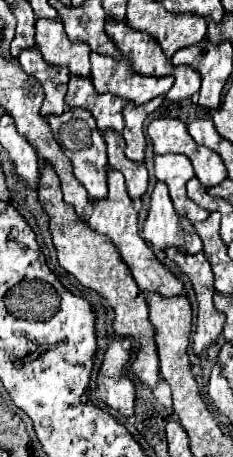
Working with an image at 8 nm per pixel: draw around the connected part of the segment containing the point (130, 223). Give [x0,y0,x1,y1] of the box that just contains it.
[88,170,184,298]

